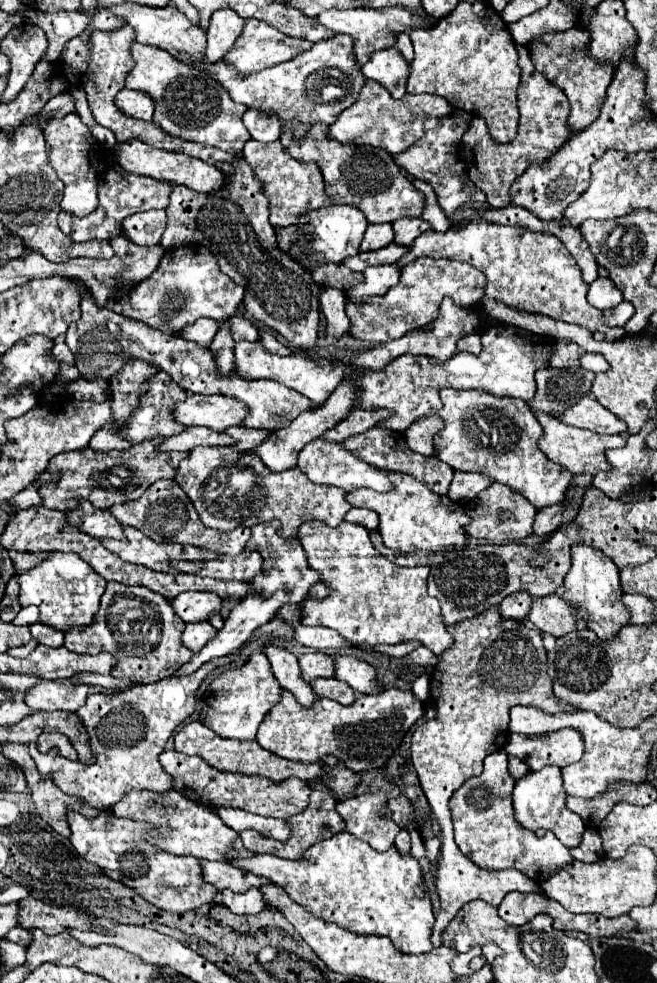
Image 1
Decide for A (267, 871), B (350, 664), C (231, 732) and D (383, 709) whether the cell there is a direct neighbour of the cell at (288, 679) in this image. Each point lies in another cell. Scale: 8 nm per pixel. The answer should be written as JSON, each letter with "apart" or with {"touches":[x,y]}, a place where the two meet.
{"A":"apart","B":"apart","C":{"touches":[271,671]},"D":{"touches":[297,700]}}

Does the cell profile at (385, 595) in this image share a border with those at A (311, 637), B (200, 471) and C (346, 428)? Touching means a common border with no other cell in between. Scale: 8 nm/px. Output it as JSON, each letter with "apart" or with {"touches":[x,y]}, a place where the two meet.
{"A":{"touches":[329,628]},"B":{"touches":[317,520]},"C":"apart"}

